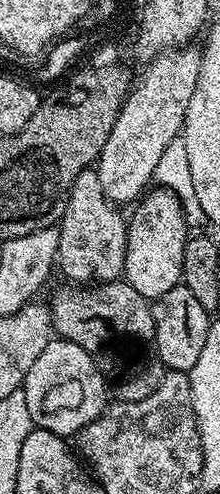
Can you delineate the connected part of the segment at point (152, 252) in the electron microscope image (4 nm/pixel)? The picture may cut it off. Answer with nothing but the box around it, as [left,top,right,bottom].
[122,189,189,300]

